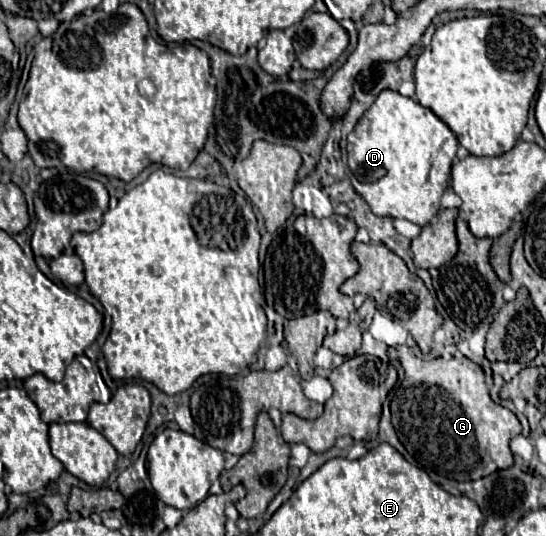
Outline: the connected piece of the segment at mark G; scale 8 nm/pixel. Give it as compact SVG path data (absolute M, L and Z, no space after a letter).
M399 346L405 378L391 398L391 422L405 450L427 472L467 482L513 466L509 442L521 434L517 416L489 398L483 368L469 358L419 360L409 346Z

